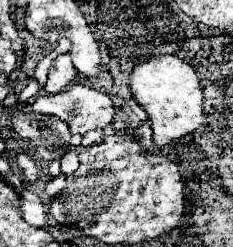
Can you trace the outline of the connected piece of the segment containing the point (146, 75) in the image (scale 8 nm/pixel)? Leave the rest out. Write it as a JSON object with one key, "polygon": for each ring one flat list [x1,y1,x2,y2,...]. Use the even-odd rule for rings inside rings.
{"polygon":[[163,55,157,59,149,59,139,63,131,73,131,91,149,113,153,123,153,139,157,147,169,145,189,133,205,127,207,113,203,111,203,87,199,85,199,77,195,69,175,55]]}

